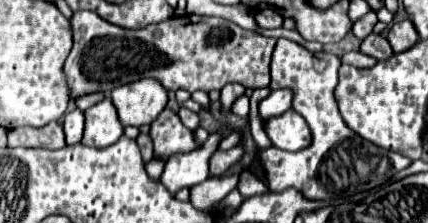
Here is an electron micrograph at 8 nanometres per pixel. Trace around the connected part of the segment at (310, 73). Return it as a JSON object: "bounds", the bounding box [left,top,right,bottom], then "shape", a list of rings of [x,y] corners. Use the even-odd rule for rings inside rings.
{"bounds":[257,38,411,200],"shape":[[[279,38],[275,52],[273,52],[273,60],[271,60],[271,88],[291,88],[295,92],[293,98],[293,110],[299,112],[313,134],[313,142],[309,148],[301,150],[301,152],[283,152],[277,148],[267,148],[257,152],[259,154],[259,168],[257,168],[257,178],[263,178],[263,182],[271,188],[271,192],[283,192],[287,188],[295,188],[299,190],[307,200],[337,200],[337,198],[349,198],[355,196],[359,192],[369,192],[381,184],[385,184],[387,180],[391,180],[399,170],[407,168],[411,162],[397,154],[397,152],[389,152],[383,148],[377,148],[375,144],[369,144],[365,140],[361,140],[353,130],[347,128],[347,124],[341,120],[341,114],[337,110],[337,102],[333,100],[333,88],[337,86],[337,70],[339,70],[339,58],[333,54],[311,54],[307,48],[299,46],[297,42],[291,42],[287,38]]]}

